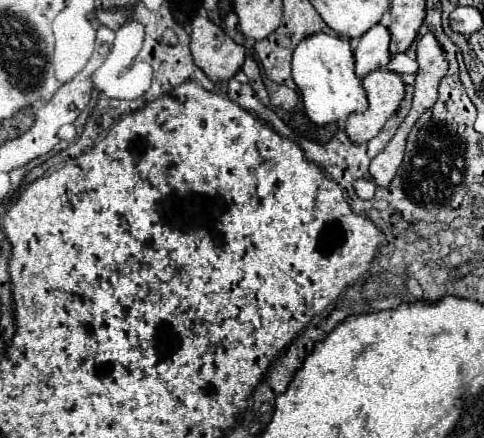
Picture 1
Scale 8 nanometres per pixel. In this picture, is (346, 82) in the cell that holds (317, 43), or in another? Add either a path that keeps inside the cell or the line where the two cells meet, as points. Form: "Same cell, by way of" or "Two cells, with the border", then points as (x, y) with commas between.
Same cell, by way of (344, 62)

